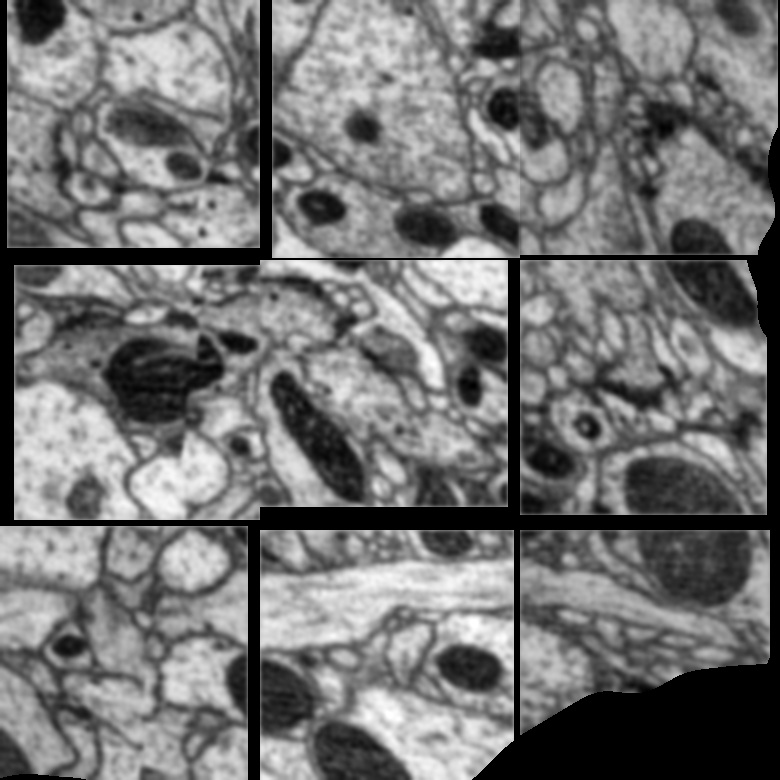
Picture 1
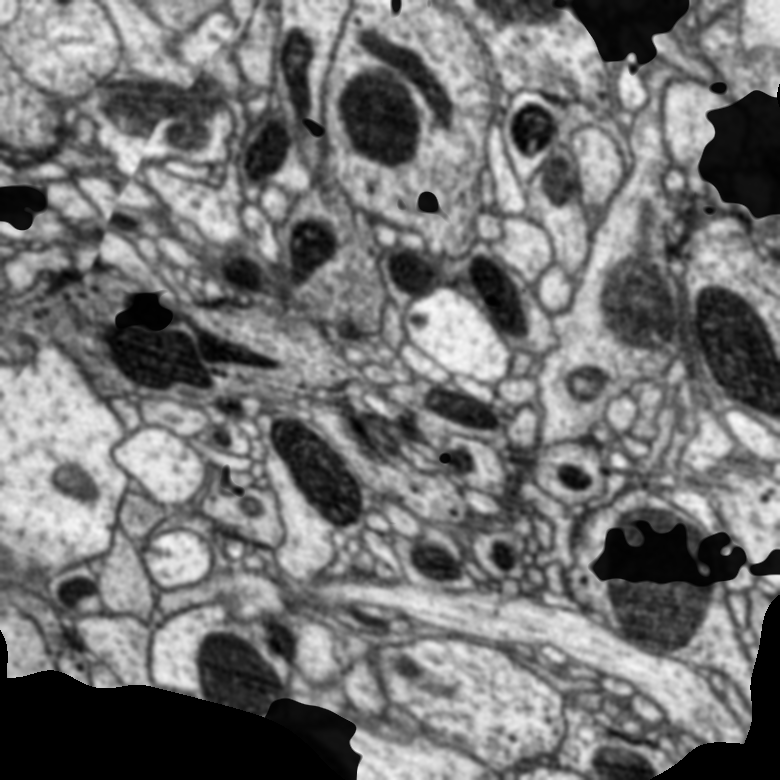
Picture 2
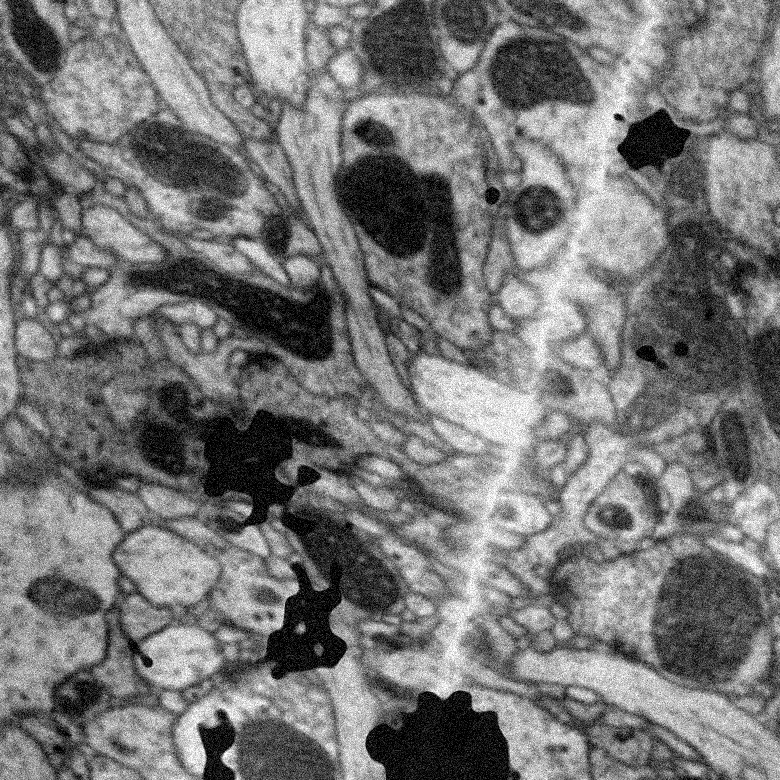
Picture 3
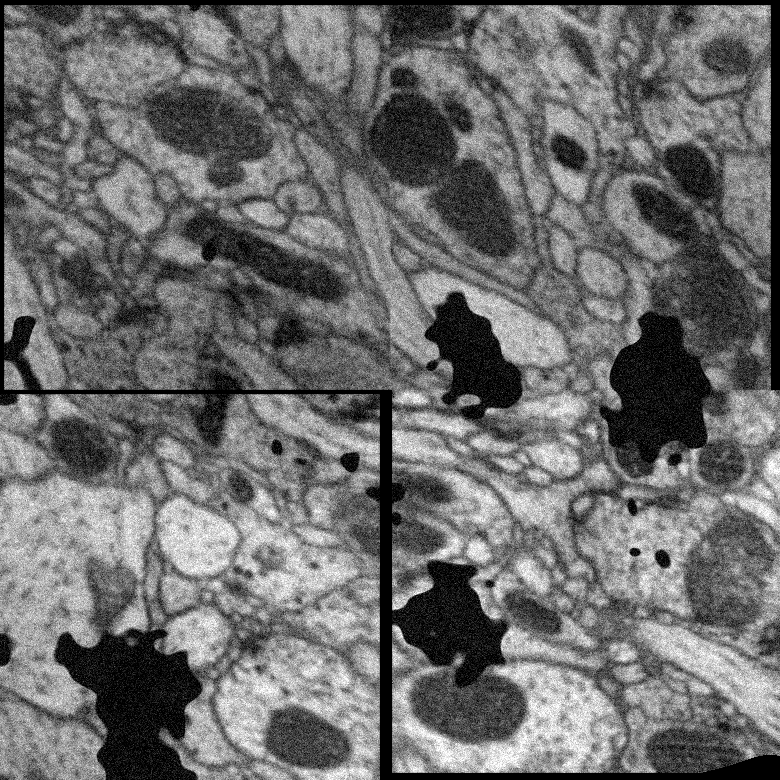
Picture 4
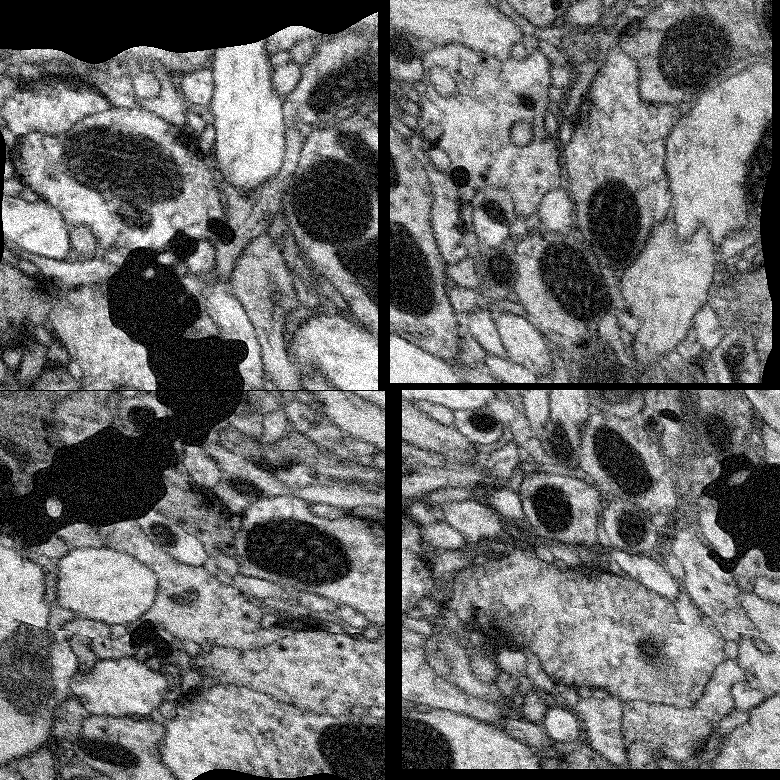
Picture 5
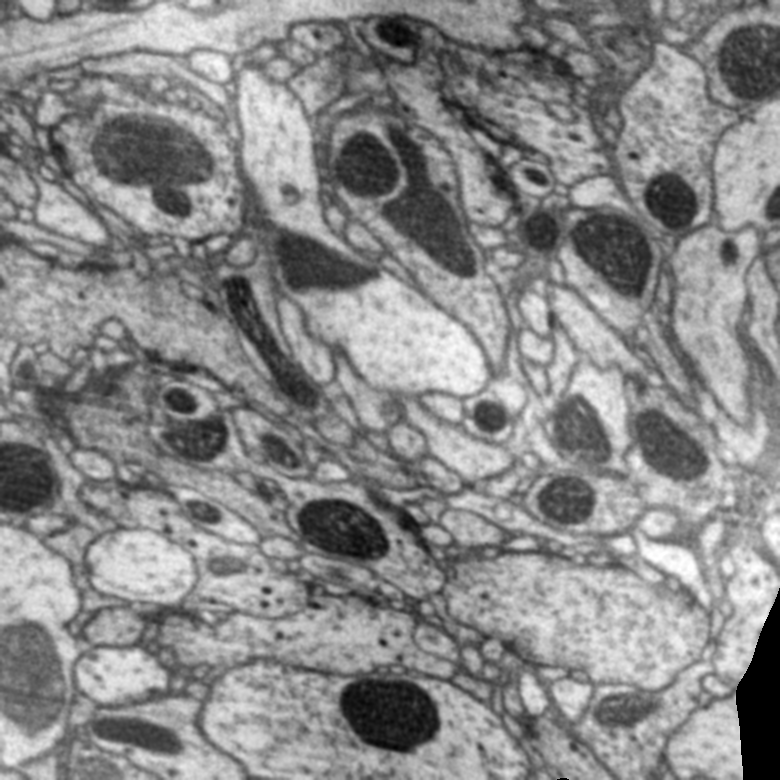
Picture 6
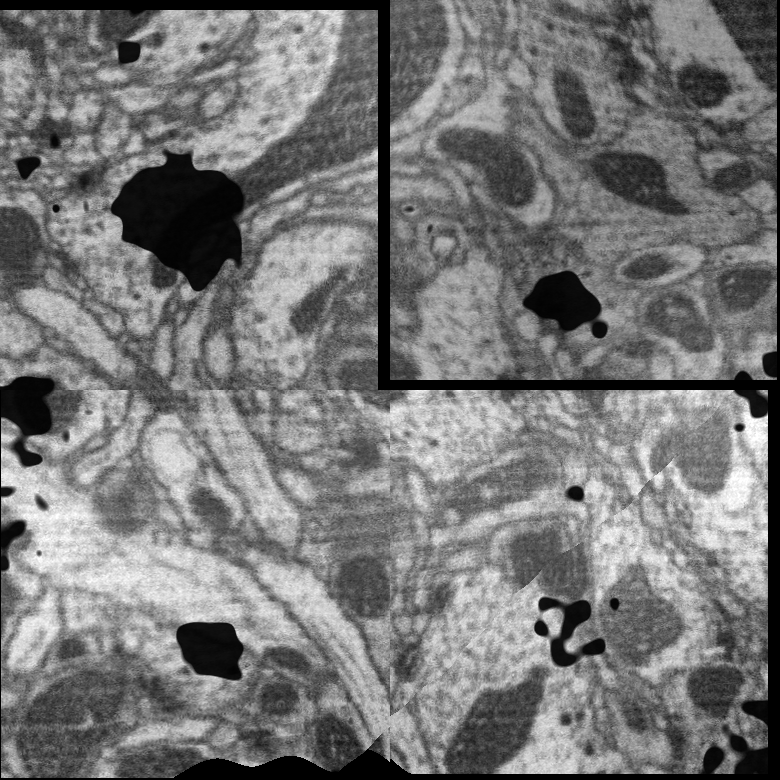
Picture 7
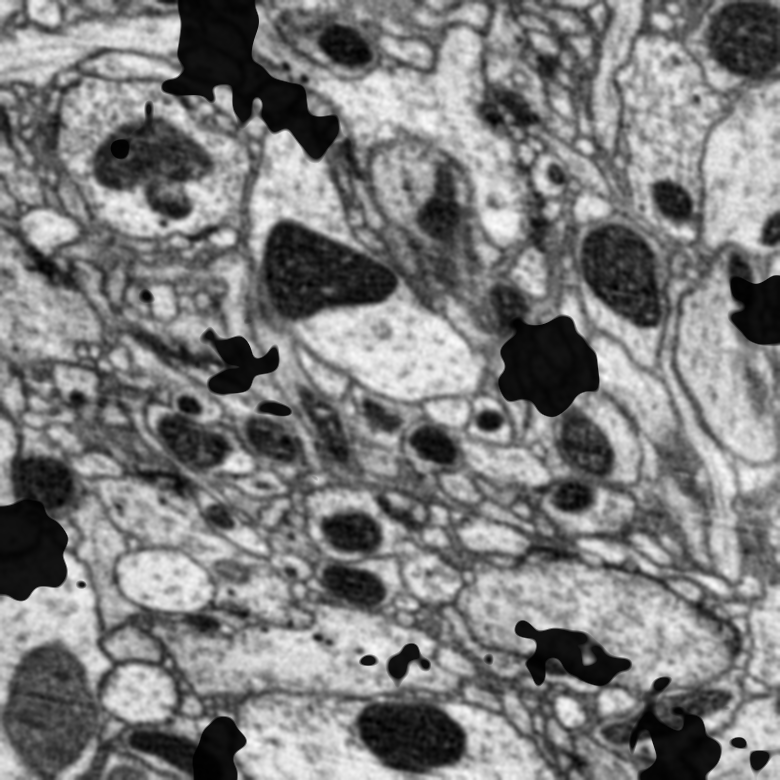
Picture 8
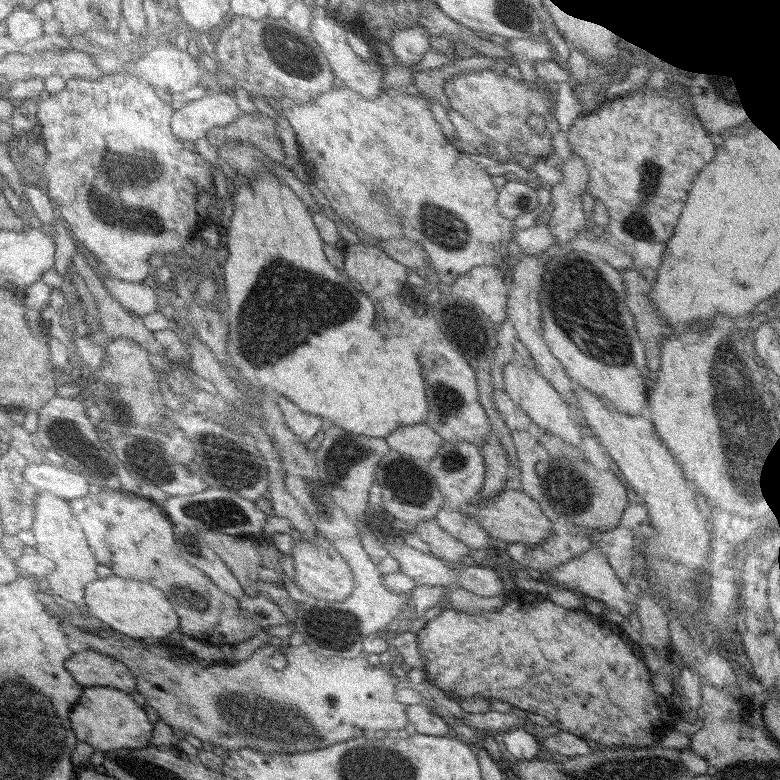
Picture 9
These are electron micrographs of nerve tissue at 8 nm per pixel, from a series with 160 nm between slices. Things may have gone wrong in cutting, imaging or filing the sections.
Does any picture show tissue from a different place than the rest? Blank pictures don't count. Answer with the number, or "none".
7

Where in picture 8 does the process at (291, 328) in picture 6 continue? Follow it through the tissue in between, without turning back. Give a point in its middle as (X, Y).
(335, 384)

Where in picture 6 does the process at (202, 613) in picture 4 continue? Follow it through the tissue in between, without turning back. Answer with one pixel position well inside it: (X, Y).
(116, 676)

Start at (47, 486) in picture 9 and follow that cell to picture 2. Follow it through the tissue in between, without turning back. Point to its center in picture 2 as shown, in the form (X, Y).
(187, 420)

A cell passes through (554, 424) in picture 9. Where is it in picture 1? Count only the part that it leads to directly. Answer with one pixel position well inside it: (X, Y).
(498, 148)

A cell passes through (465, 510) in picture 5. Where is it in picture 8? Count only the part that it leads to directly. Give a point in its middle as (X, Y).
(477, 534)

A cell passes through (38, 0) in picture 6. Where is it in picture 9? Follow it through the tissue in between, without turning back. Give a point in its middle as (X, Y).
(24, 27)

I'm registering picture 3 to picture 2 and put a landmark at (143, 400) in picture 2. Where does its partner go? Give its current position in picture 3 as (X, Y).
(153, 487)

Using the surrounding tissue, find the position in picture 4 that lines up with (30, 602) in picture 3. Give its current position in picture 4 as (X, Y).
(86, 567)

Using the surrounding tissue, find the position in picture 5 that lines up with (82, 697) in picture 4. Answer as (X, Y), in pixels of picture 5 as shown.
(7, 724)

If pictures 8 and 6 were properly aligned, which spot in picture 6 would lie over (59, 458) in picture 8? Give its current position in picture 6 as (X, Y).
(32, 455)

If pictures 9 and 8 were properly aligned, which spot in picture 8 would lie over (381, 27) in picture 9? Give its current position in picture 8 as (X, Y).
(419, 4)

